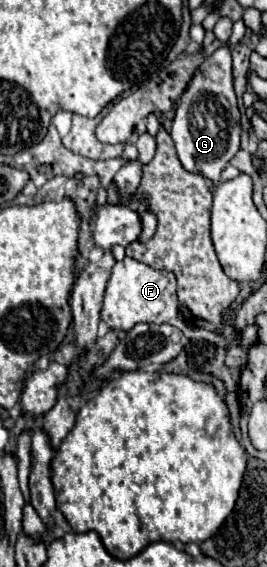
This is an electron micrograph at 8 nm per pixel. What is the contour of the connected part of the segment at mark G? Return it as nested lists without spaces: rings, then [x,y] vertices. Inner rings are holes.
[[[220,46],[200,64],[198,72],[184,90],[184,96],[180,96],[170,136],[184,170],[202,174],[204,178],[216,182],[222,168],[240,148],[240,132],[240,112],[232,88],[232,58],[228,46]]]

